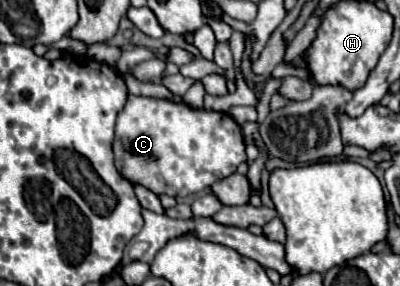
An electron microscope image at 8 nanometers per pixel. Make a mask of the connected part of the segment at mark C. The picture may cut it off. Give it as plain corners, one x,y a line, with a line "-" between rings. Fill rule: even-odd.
128,95
128,103
116,119
114,157
120,173
128,181
142,183
144,187
150,187
150,191
154,191
156,195
166,193
172,197
186,197
208,189
216,179
220,181
232,175
236,167
246,161
246,145
240,125
228,113
192,109
186,103
176,101

